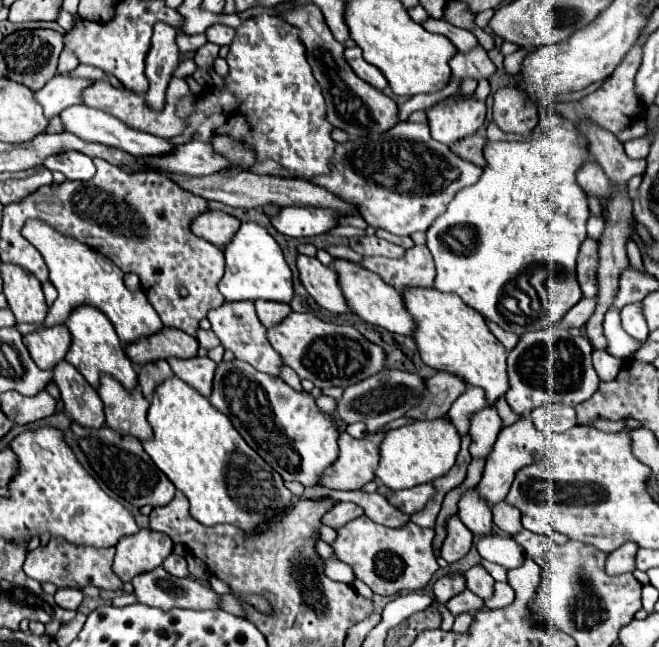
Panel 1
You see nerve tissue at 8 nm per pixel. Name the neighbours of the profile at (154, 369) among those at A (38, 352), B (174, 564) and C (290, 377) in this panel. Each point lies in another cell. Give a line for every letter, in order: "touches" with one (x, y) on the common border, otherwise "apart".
A: apart
B: apart
C: apart

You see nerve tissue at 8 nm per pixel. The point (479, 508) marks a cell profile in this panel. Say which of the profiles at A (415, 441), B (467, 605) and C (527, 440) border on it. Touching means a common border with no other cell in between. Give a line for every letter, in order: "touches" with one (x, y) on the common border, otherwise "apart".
A: apart
B: apart
C: touches (482, 497)

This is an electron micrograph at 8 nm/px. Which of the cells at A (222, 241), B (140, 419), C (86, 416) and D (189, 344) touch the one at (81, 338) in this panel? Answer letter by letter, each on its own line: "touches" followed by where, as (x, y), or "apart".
A: apart
B: touches (117, 381)
C: touches (81, 374)
D: touches (129, 358)

